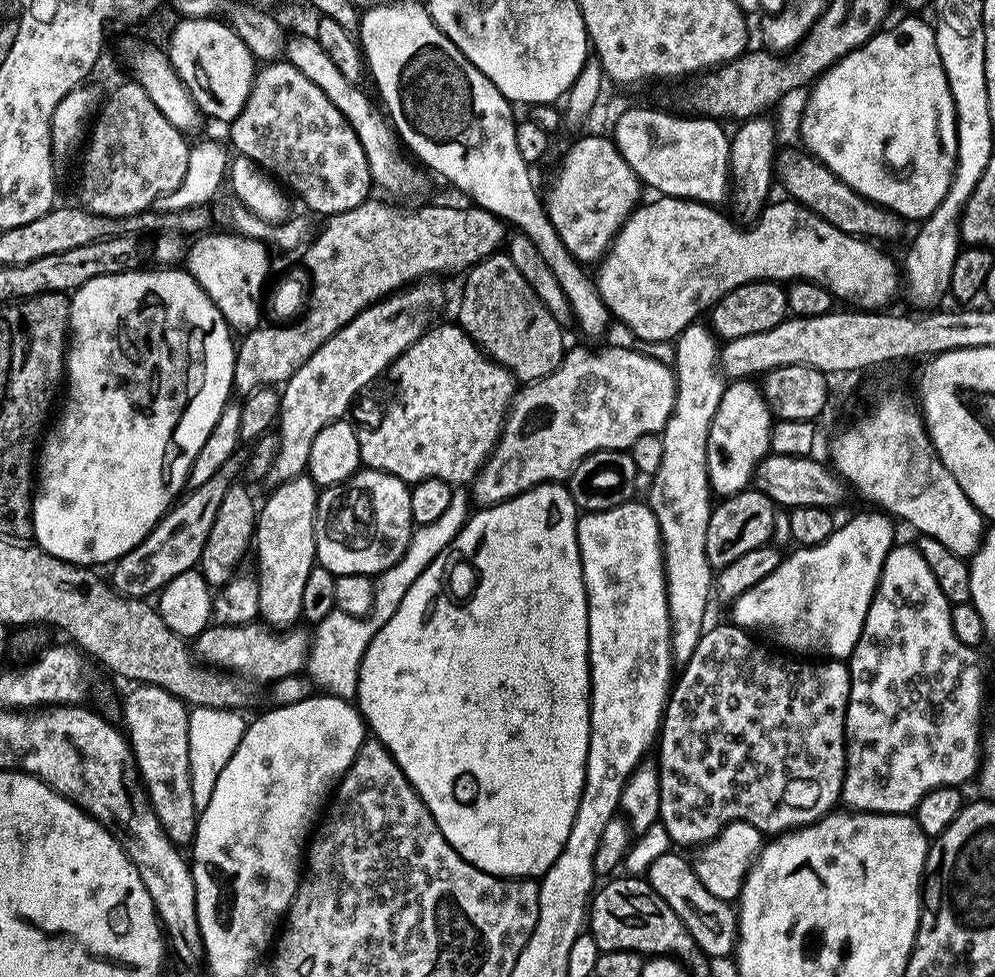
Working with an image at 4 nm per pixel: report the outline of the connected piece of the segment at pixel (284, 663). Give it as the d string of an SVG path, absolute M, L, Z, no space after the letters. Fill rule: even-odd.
M213 623L204 629L194 640L194 651L203 663L213 668L235 670L243 674L247 679L260 686L271 685L273 681L286 678L287 676L299 676L305 671L308 663L309 633L303 632L303 627L293 626L280 630L273 630L263 623L251 624L218 624Z

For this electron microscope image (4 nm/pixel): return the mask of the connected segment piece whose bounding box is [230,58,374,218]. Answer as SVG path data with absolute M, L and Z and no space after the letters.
M287 59L265 63L257 71L250 98L230 128L235 151L252 159L289 193L297 192L301 202L320 218L354 210L373 195L370 166L358 134L342 118L342 110Z

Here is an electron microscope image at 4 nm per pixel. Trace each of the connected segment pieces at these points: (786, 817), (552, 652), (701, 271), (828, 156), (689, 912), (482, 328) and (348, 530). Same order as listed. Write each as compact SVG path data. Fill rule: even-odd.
M725 622L725 624L716 624L713 628L711 625L698 642L694 654L690 654L690 662L686 662L679 669L668 693L668 702L664 705L664 719L660 721L658 733L659 823L666 826L666 834L670 834L673 845L681 849L692 850L701 844L706 844L726 826L739 820L754 826L761 834L783 834L797 828L805 828L806 825L813 824L815 820L828 815L841 803L840 791L844 781L844 763L848 760L844 749L844 719L850 694L850 674L847 663L831 658L797 658L795 655L785 654L780 650L773 650L767 643L764 645L759 642L764 643L753 633L739 628L737 624Z
M553 482L550 484L540 484L537 488L526 490L514 498L504 500L501 504L481 507L469 515L468 521L464 524L464 529L453 538L448 544L448 548L418 574L414 581L414 586L406 590L406 598L402 598L402 603L398 605L398 610L394 610L394 615L390 617L390 622L374 634L370 646L366 646L366 654L362 658L362 666L358 674L358 690L354 697L354 703L360 709L361 716L367 731L377 740L381 740L390 750L394 762L406 774L406 778L414 786L414 790L422 798L422 802L430 810L434 822L438 822L438 830L454 846L454 850L466 862L475 864L478 870L489 872L495 876L507 876L509 878L540 878L548 871L548 867L562 854L562 846L566 846L566 838L570 834L570 826L576 817L580 795L584 789L584 775L586 774L586 762L588 761L588 743L590 742L590 710L592 709L591 695L592 683L590 682L590 670L588 669L588 595L584 589L584 575L582 574L582 562L580 561L580 547L576 537L576 521L578 519L578 509L573 502L572 496L568 493L567 487L563 483Z
M660 196L659 198L652 198L652 199L656 199L656 200L650 201L649 204L647 204L647 202L641 203L639 207L637 207L636 211L633 212L631 216L629 216L628 221L626 221L626 223L624 223L624 225L620 228L619 234L616 235L614 239L612 239L612 244L608 248L607 252L605 252L604 259L599 261L598 267L595 269L595 271L597 270L597 272L594 272L594 279L596 281L596 289L598 290L598 294L602 298L602 302L605 304L605 306L607 306L609 313L611 313L611 315L615 317L615 319L617 316L617 318L620 319L621 322L624 323L625 326L628 327L630 331L633 332L634 334L633 337L635 337L636 340L667 340L669 342L675 341L676 337L679 336L682 330L686 330L687 328L689 328L690 325L697 323L697 321L699 321L701 317L703 317L700 315L702 315L703 312L705 315L705 313L707 313L709 309L711 309L712 305L717 304L718 301L722 299L722 297L726 295L727 292L729 292L730 290L734 290L735 288L737 288L738 286L742 286L743 284L753 284L753 282L755 282L756 280L771 280L773 282L791 282L794 280L810 280L815 283L824 285L824 287L827 288L828 291L832 293L833 297L840 299L840 296L841 296L842 299L849 300L849 302L852 303L849 305L855 306L857 309L860 309L860 310L887 309L889 305L891 305L888 303L890 303L891 300L895 298L896 291L898 291L899 288L901 291L902 272L901 272L901 269L898 267L897 261L895 264L895 262L892 261L891 258L887 256L886 253L879 252L879 250L876 249L879 247L877 247L875 243L865 242L863 239L860 239L854 236L847 236L845 232L840 232L838 230L838 226L834 226L830 222L826 222L818 214L814 214L814 210L810 210L806 206L802 206L798 201L793 200L791 198L783 198L784 200L778 201L777 204L769 203L767 207L765 207L764 211L760 213L755 223L753 223L751 226L744 226L748 228L739 228L738 225L731 224L731 222L728 221L727 218L724 217L722 213L720 213L721 209L719 207L716 207L710 204L700 204L696 200L680 200L677 198L677 196Z
M908 14L905 20L900 20L896 25L885 27L883 30L871 36L862 47L855 48L854 51L846 53L841 60L837 60L827 72L823 73L811 85L810 93L812 97L808 100L808 105L804 108L804 117L800 120L800 136L804 139L803 147L811 155L815 156L820 163L825 164L831 172L846 186L858 190L867 200L872 200L892 212L897 212L905 221L923 222L928 219L930 214L946 198L946 190L950 190L952 175L956 172L956 107L950 94L948 79L942 66L942 58L938 54L936 45L936 29L931 23L919 20L919 15Z
M669 850L662 854L662 858L657 858L651 864L646 873L648 884L682 918L682 922L690 930L694 942L704 951L705 956L715 958L715 956L733 955L736 938L738 935L738 912L729 901L722 898L714 898L706 886L702 886L702 878L692 869L692 861L687 855L676 850Z
M507 251L493 252L485 260L479 260L477 264L473 264L471 268L467 269L464 278L464 289L460 292L458 324L491 360L498 362L520 382L546 378L546 374L550 374L560 365L566 351L565 329L554 318L554 314L550 314L550 310L546 310L546 306L538 298L538 294L534 294L530 282L526 282L526 278L522 278L522 270L518 270L518 266L514 266L514 262L510 262Z
M361 467L350 479L332 484L316 497L316 562L336 577L342 574L379 576L406 554L413 531L409 485L385 472Z

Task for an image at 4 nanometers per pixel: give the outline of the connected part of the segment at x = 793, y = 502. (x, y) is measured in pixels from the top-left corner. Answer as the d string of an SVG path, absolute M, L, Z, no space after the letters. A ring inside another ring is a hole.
M772 452L760 461L754 477L755 491L766 494L772 503L784 510L798 506L818 506L829 510L850 496L850 489L827 463L819 464L812 456L787 456Z

